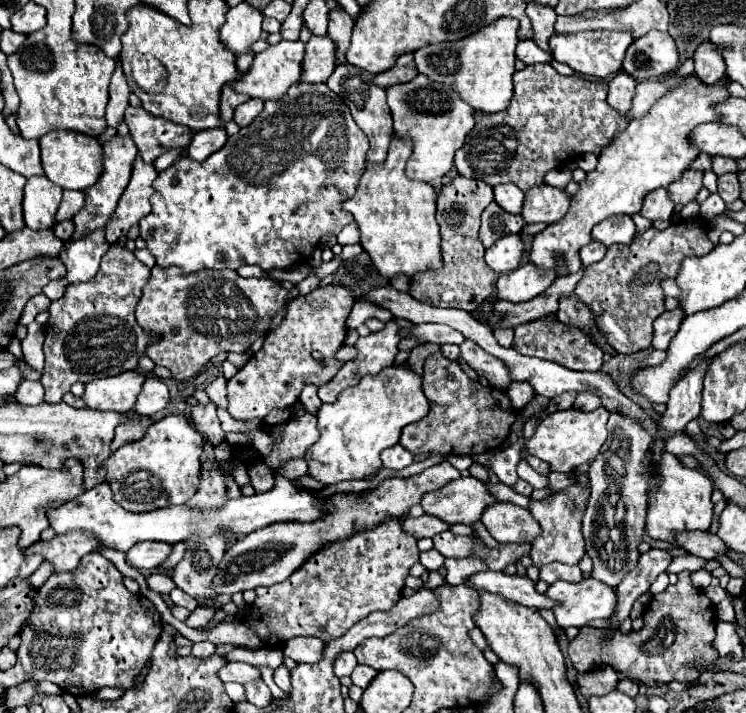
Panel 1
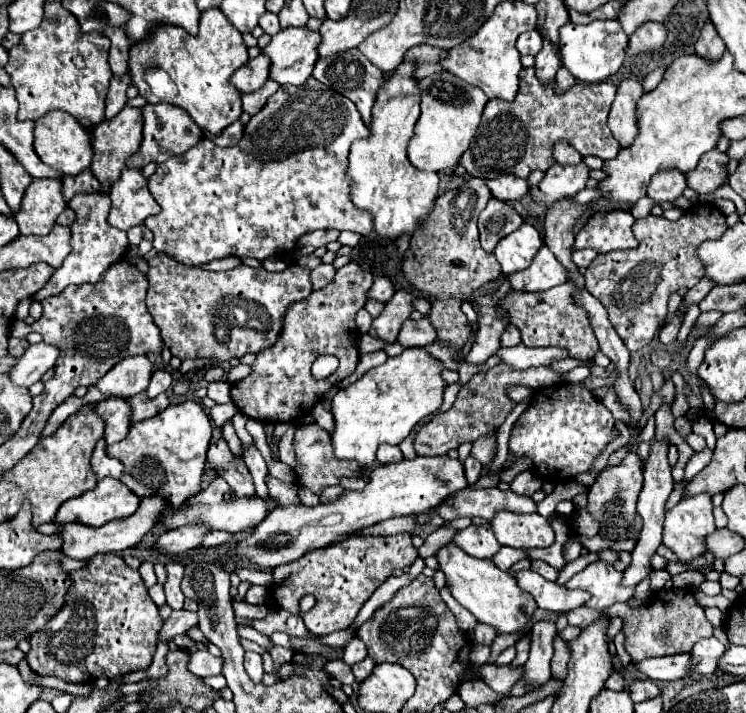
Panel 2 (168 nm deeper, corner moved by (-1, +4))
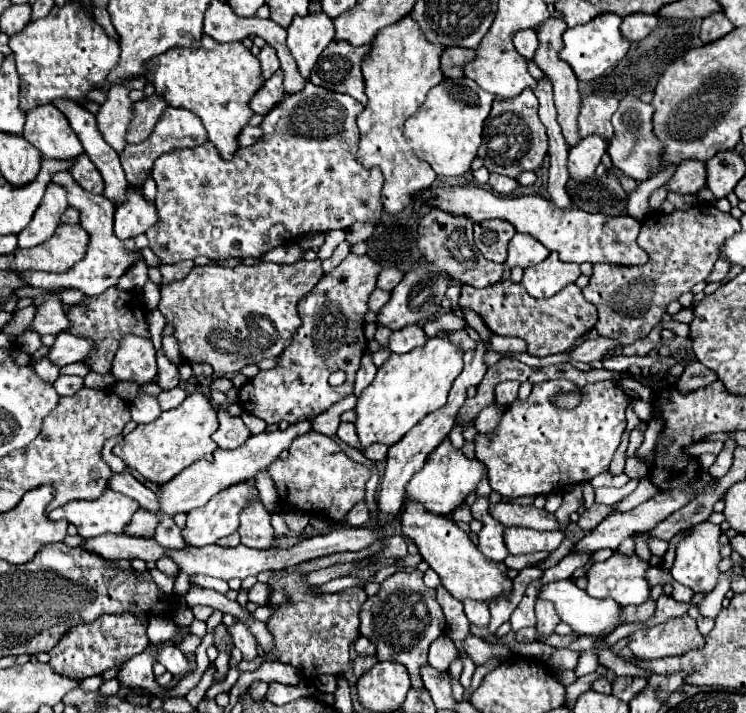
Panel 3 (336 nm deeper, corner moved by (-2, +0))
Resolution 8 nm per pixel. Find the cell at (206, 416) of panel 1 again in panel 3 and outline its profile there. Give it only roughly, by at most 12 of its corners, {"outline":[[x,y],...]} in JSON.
{"outline":[[262,502],[240,516],[238,534],[248,548],[268,550],[276,534]]}

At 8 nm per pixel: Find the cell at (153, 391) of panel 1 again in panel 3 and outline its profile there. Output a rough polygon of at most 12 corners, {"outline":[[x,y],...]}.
{"outline":[[158,350],[158,386],[176,388],[178,366]]}

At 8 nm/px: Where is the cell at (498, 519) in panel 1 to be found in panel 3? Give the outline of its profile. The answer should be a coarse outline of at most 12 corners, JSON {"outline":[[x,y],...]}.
{"outline":[[506,528],[510,554],[554,552],[564,532]]}

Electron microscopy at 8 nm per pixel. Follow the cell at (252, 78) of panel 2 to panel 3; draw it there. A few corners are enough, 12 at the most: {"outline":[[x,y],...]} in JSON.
{"outline":[[264,46],[258,54],[264,78],[280,68],[272,46]]}

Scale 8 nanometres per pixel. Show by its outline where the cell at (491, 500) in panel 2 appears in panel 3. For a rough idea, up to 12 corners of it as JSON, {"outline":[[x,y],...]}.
{"outline":[[510,502],[490,506],[504,526],[558,530],[554,514]]}

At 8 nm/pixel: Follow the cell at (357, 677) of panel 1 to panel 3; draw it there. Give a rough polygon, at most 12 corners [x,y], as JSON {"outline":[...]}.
{"outline":[[358,656],[354,674],[362,676],[378,662],[376,656]]}

